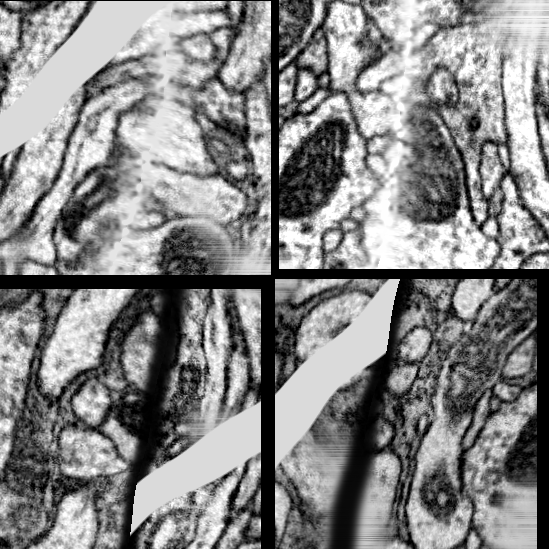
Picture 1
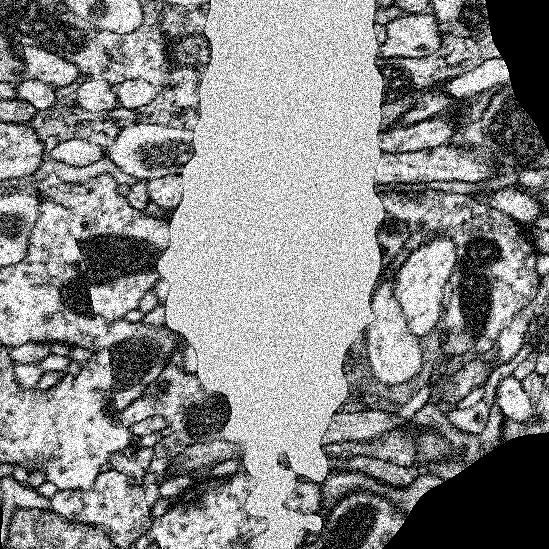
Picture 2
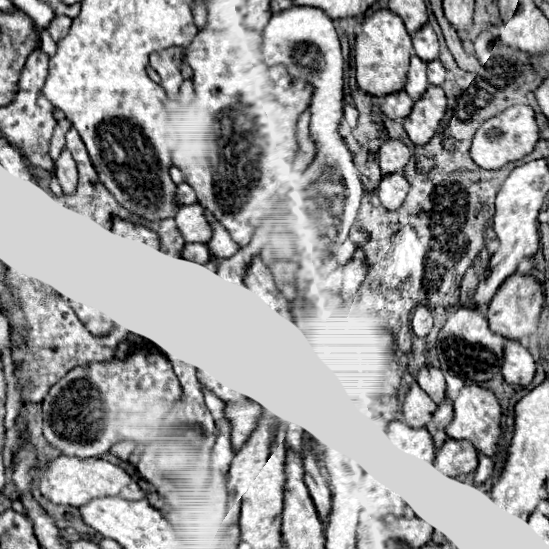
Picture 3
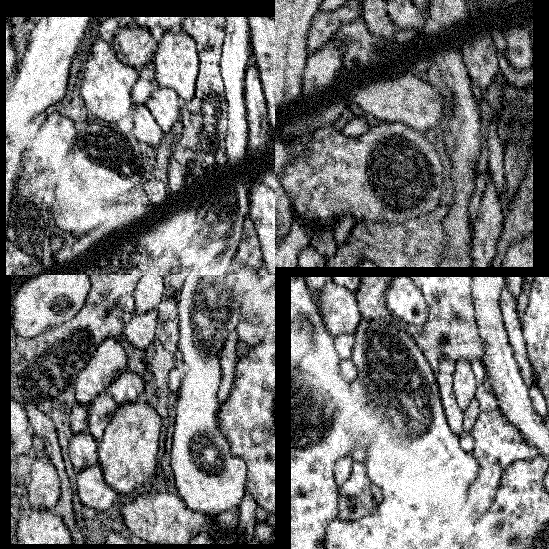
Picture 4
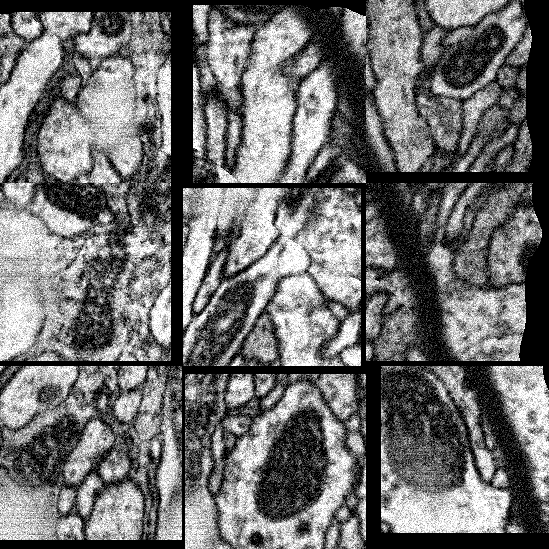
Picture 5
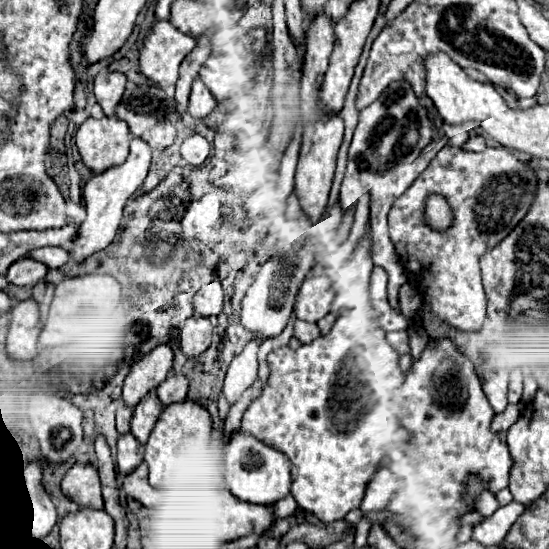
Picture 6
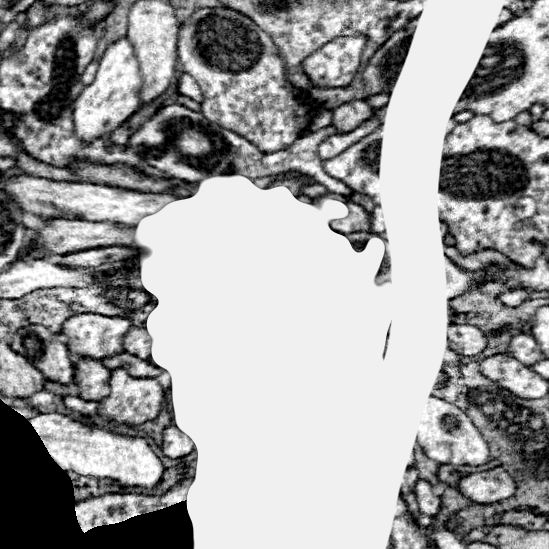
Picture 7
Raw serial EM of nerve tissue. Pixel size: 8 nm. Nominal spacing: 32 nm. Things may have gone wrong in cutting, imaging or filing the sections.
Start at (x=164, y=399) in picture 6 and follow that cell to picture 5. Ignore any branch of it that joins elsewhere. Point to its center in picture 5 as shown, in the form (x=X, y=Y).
(x=116, y=466)

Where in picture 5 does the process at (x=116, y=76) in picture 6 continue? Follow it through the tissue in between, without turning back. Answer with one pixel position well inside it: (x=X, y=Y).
(x=19, y=188)

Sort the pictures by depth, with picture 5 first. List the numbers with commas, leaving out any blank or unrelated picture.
5, 1, 4, 3, 7, 2, 6

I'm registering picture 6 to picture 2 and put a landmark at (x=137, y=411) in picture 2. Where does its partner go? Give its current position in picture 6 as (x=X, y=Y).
(x=497, y=390)

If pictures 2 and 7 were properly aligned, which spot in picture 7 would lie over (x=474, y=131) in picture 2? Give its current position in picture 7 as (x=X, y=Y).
(x=31, y=227)

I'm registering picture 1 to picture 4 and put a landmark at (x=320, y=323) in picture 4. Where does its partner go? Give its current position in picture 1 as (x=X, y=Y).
(x=356, y=125)

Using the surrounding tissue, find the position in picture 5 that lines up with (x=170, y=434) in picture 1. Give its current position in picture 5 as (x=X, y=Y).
(x=163, y=196)

